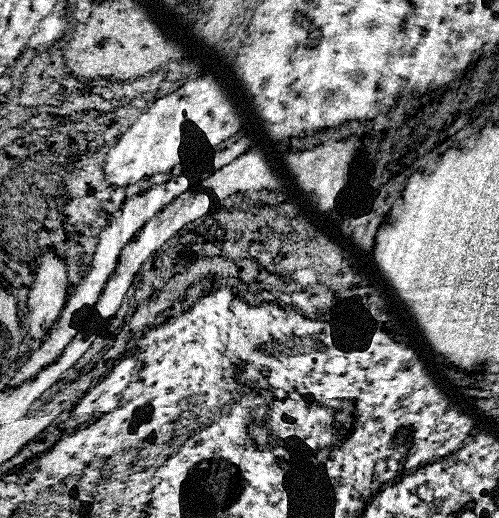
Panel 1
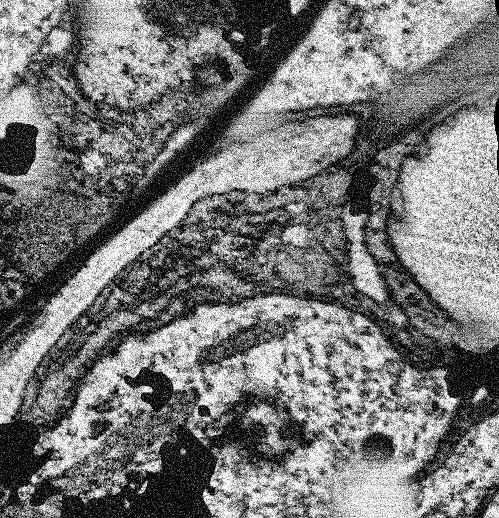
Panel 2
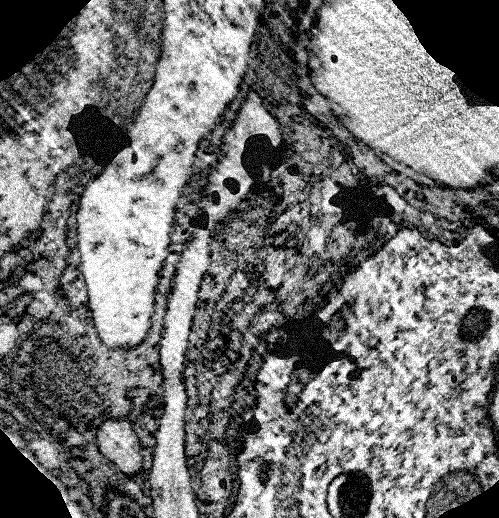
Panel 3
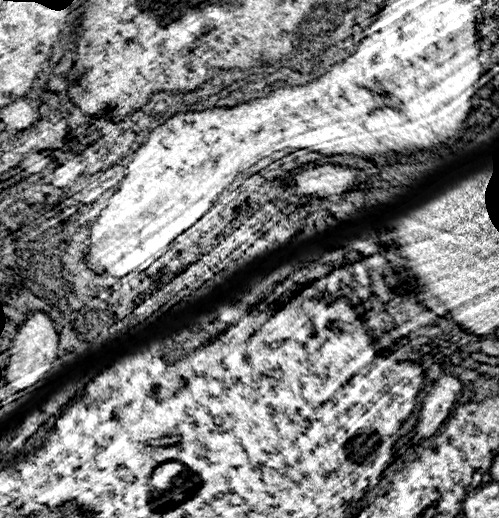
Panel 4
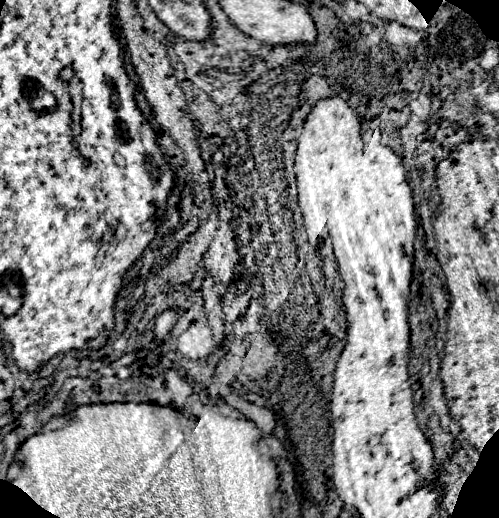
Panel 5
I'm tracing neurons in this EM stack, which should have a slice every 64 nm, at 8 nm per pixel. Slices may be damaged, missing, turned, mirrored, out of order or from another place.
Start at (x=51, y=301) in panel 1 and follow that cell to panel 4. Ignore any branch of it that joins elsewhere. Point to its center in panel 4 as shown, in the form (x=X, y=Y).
(x=36, y=345)

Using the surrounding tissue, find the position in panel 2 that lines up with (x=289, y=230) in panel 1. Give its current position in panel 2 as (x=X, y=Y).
(x=263, y=217)

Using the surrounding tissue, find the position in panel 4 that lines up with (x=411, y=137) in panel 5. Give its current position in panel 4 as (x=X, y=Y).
(x=102, y=165)

